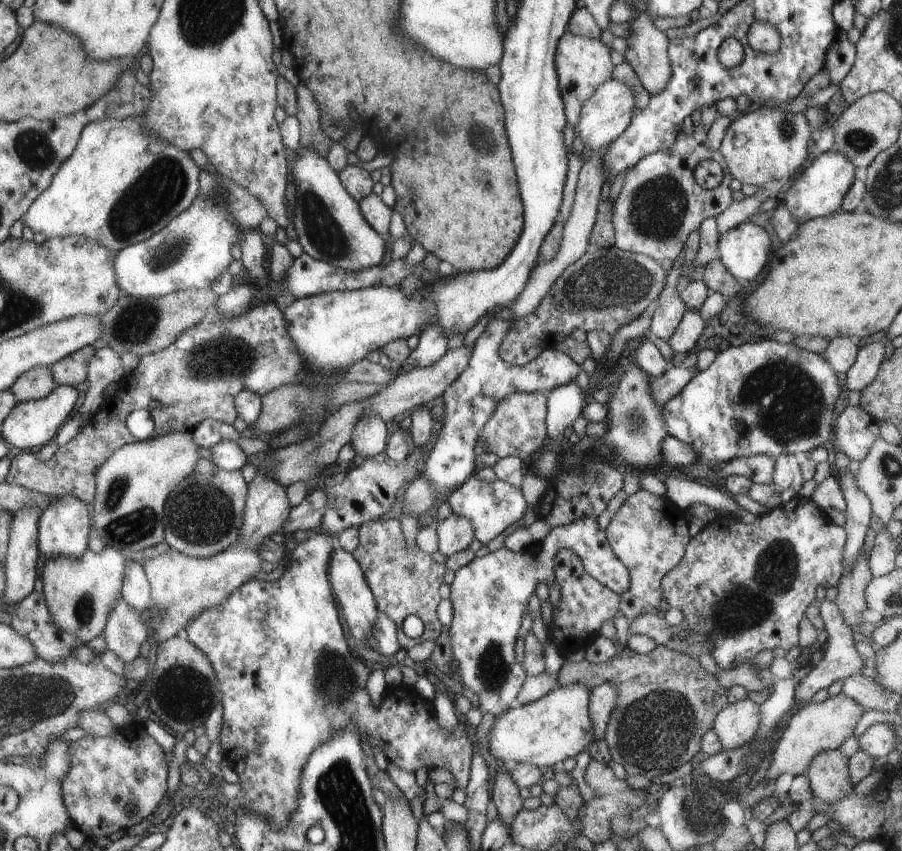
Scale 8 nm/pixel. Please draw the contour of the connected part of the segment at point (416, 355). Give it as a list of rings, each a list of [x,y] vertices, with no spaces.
[[[436,323],[420,331],[419,343],[408,355],[407,362],[415,367],[430,367],[447,354],[448,336]]]

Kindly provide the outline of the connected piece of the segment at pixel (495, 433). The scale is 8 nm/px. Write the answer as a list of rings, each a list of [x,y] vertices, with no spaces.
[[[516,391],[505,396],[492,413],[490,420],[478,432],[478,441],[486,444],[486,451],[494,452],[496,456],[518,456],[526,460],[534,452],[544,447],[547,440],[547,398],[548,393],[536,391],[535,393],[521,393]]]

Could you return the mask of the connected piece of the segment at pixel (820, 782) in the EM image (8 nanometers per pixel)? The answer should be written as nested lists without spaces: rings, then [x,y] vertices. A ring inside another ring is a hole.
[[[830,749],[816,755],[805,772],[813,796],[833,803],[854,792],[849,775],[849,758],[840,749]]]

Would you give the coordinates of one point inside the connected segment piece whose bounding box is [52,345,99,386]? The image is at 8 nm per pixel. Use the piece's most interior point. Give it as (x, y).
(74, 369)

